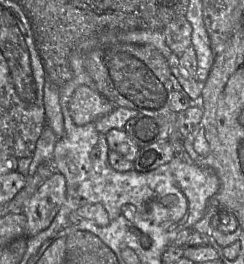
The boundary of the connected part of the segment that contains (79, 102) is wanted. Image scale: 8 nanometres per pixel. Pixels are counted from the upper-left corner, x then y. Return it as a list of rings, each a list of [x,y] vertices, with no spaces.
[[[86,85],[75,89],[69,103],[70,115],[78,126],[96,122],[99,118],[110,114],[115,107],[96,89]]]

